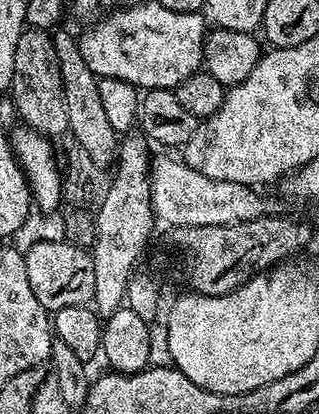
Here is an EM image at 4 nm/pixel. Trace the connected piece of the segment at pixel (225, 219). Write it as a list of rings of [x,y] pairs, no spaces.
[[[158,153],[153,156],[150,164],[150,204],[154,206],[155,216],[167,223],[167,228],[177,229],[180,227],[203,227],[204,225],[232,225],[240,221],[256,221],[265,215],[279,214],[280,207],[274,199],[261,195],[261,190],[244,183],[232,181],[215,181],[204,177],[196,169],[192,169],[181,158],[173,159],[173,154]]]

